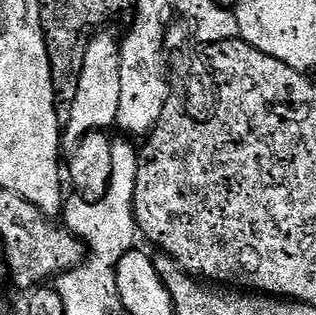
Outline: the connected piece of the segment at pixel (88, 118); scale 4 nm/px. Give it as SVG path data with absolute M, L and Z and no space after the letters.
M100 32L92 38L85 52L85 64L81 64L81 80L77 84L77 96L73 96L71 119L65 123L65 138L78 144L87 134L110 131L119 120L121 108L121 42L117 37Z

